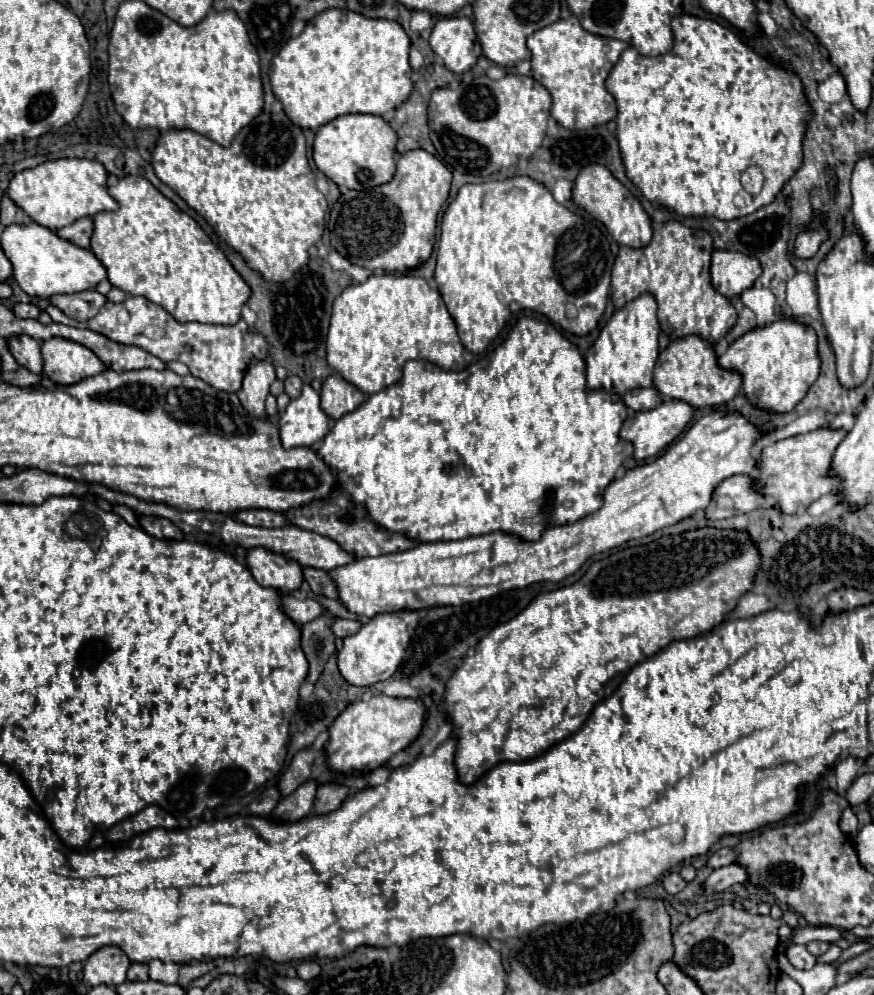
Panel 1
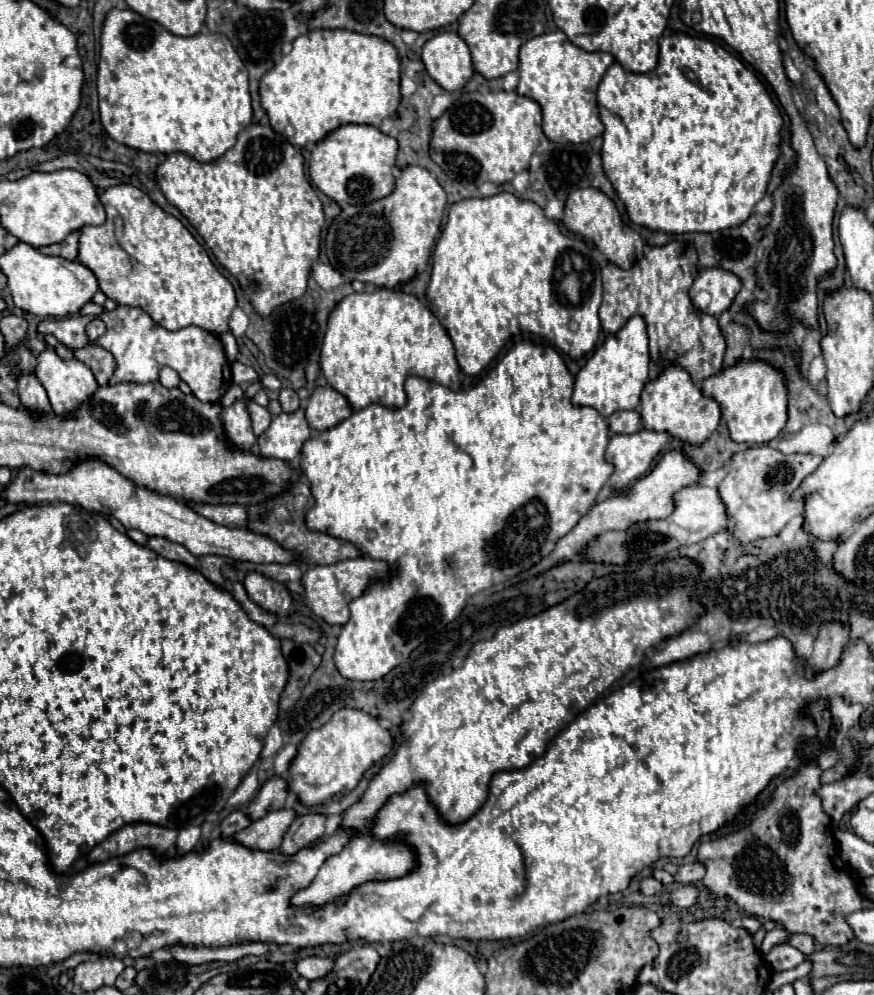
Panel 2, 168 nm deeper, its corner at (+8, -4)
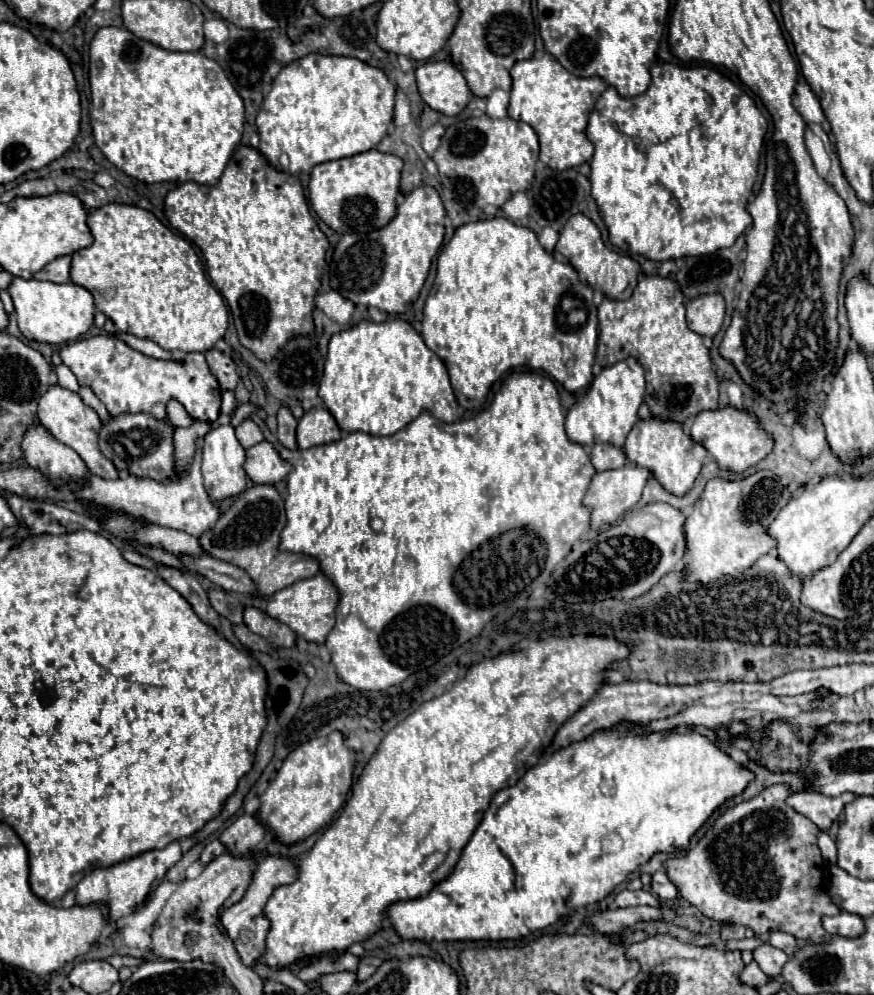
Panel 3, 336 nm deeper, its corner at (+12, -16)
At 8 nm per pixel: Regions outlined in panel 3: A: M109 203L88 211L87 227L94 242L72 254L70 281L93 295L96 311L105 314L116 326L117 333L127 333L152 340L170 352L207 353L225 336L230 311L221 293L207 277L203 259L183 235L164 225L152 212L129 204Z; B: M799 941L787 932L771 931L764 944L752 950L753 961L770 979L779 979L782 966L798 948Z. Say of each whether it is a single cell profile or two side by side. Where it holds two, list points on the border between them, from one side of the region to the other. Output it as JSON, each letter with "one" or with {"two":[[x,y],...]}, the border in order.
{"A":"one","B":{"two":[[766,939],[769,943],[782,949],[789,955]]}}

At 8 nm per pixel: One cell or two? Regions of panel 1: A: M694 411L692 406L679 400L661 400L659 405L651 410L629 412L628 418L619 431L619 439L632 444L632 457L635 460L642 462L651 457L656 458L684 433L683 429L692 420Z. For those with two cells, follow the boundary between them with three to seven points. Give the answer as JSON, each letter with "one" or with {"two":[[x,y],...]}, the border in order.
{"A":"one"}

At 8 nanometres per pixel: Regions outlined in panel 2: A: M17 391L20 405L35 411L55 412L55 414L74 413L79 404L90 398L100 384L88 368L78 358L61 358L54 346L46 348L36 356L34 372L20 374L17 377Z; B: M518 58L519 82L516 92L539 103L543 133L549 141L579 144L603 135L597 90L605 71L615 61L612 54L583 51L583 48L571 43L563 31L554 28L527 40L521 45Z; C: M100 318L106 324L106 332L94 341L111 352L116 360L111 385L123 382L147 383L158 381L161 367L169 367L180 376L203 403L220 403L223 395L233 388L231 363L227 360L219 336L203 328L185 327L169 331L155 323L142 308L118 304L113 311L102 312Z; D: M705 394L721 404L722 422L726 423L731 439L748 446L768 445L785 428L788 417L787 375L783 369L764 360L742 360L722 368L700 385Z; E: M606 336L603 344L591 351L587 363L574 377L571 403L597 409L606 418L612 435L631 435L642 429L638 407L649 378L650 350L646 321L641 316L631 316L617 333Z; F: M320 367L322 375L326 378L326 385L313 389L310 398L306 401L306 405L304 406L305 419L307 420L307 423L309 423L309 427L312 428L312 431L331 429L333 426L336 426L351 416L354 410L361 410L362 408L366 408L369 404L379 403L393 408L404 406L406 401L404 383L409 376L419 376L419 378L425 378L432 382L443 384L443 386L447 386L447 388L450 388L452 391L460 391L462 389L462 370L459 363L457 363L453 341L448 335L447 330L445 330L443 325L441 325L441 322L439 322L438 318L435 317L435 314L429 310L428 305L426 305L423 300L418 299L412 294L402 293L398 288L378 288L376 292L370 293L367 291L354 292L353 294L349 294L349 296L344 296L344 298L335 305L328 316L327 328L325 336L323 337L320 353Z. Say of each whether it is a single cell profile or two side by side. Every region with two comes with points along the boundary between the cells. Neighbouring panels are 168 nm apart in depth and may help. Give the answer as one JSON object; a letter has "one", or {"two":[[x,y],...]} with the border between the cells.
{"A":{"two":[[34,372],[46,391],[52,411]]},"B":"one","C":"one","D":"one","E":{"two":[[637,409],[613,411],[606,418]]},"F":{"two":[[326,383],[336,389],[354,409]]}}

